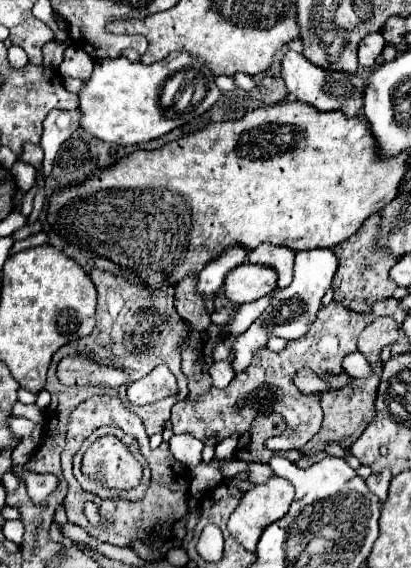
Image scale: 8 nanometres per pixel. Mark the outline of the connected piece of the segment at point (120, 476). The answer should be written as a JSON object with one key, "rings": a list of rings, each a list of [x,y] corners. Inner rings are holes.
{"rings":[[[113,434],[97,438],[83,456],[85,474],[103,470],[103,482],[109,488],[133,488],[141,482],[141,464],[131,456],[127,446]]]}

